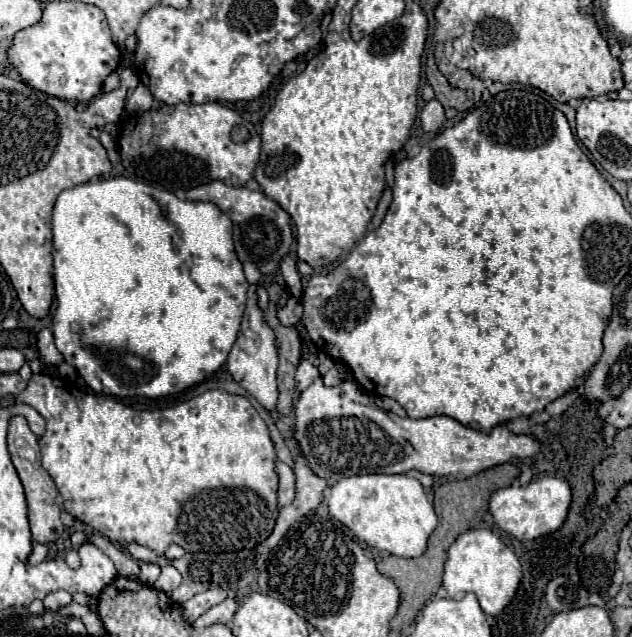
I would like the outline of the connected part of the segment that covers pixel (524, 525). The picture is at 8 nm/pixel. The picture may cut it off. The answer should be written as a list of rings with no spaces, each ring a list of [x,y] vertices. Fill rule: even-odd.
[[[542,477],[532,479],[528,485],[510,485],[504,489],[496,489],[490,495],[490,513],[502,531],[520,541],[530,541],[554,533],[564,523],[570,499],[572,495],[568,481],[556,477]]]

